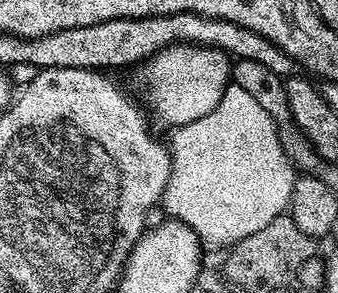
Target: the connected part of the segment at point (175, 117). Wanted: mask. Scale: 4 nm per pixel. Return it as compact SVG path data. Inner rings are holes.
M177 44L159 50L143 63L148 102L164 126L179 128L206 116L218 104L230 84L230 58L223 50L207 44Z

